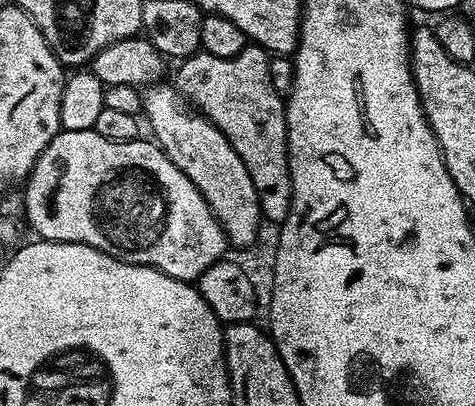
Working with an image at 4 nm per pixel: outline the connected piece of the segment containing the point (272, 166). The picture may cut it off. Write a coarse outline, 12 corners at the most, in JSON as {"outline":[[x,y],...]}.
{"outline":[[257,43],[178,64],[175,88],[289,214],[285,101]]}

